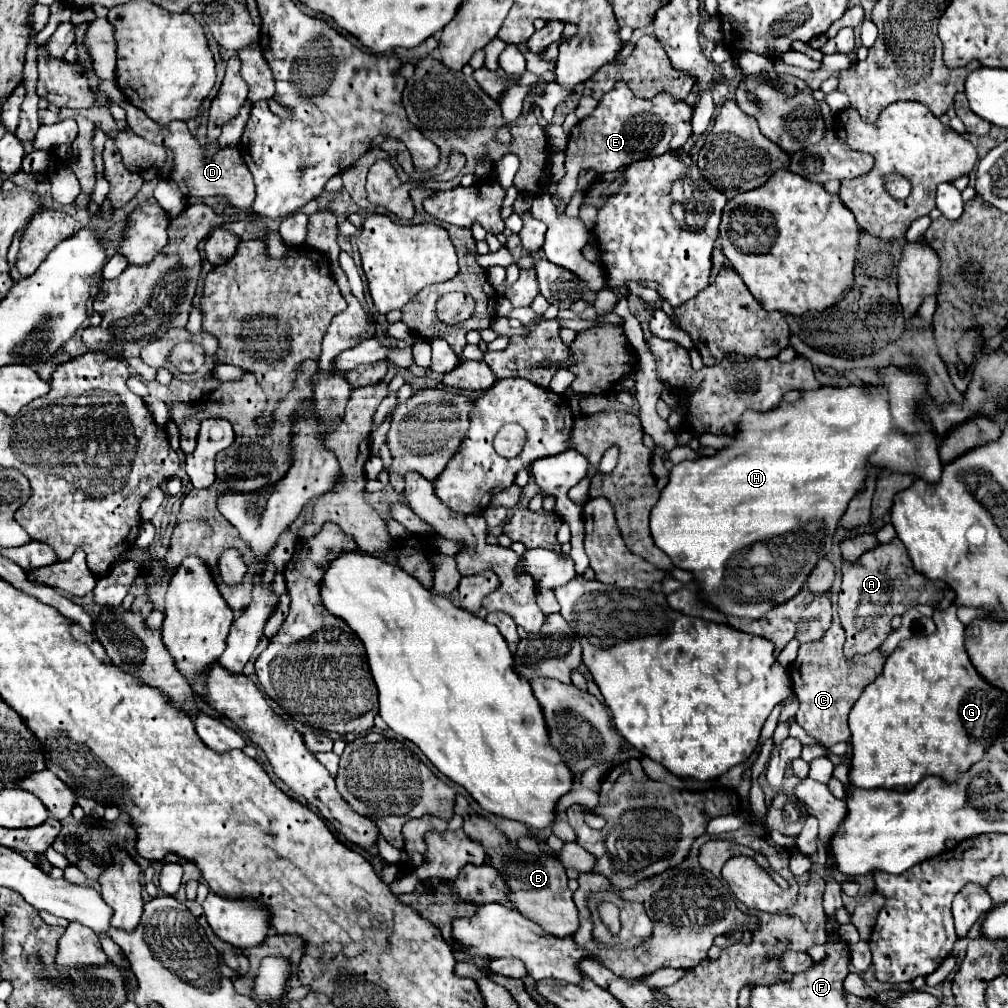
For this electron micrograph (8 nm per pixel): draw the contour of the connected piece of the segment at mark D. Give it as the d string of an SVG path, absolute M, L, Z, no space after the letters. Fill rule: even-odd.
M100 81L98 93L104 93L106 103L108 105L120 105L126 111L126 123L128 127L144 137L150 143L160 143L166 149L172 151L172 169L170 169L170 179L180 187L180 191L186 197L220 197L224 203L236 207L236 209L250 209L252 201L254 201L254 179L252 173L248 171L248 167L244 165L242 157L238 151L234 149L204 149L188 131L184 121L172 121L170 125L156 125L154 121L148 121L148 117L144 117L144 113L140 113L140 109L136 109L134 105L128 105L128 101L124 101L124 95L120 93L120 89L116 89L114 81Z

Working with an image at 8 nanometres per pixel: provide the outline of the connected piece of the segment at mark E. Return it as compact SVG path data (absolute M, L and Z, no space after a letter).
M622 83L616 85L610 93L604 95L594 113L582 119L570 133L564 161L566 173L556 183L556 193L552 195L556 213L562 215L572 195L576 193L576 181L580 171L584 169L596 169L598 173L618 171L644 157L658 157L670 151L678 151L692 135L690 117L692 107L686 105L684 101L672 99L670 93L660 93L652 101L646 101L634 97L626 85Z

